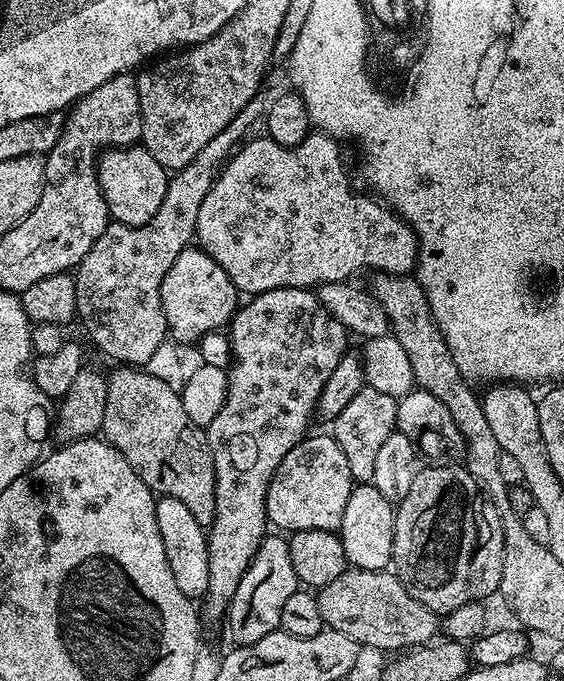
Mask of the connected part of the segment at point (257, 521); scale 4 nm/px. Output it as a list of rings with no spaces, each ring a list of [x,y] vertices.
[[[279,288],[269,292],[255,293],[251,298],[245,300],[248,301],[245,304],[243,301],[237,307],[236,314],[230,321],[230,339],[234,363],[227,369],[228,389],[226,390],[226,402],[222,402],[222,410],[218,410],[218,414],[214,414],[214,418],[208,423],[206,429],[210,458],[214,458],[214,518],[206,528],[208,533],[210,582],[208,583],[208,595],[203,597],[202,600],[202,612],[207,619],[209,616],[212,620],[218,619],[219,616],[221,619],[227,613],[228,603],[234,598],[234,590],[238,590],[238,582],[242,582],[242,574],[246,574],[254,554],[258,554],[261,542],[263,542],[265,536],[269,535],[270,521],[266,510],[266,494],[268,493],[272,476],[278,470],[282,458],[286,458],[286,454],[290,454],[290,450],[294,450],[294,446],[299,444],[309,431],[308,423],[311,422],[312,416],[314,417],[316,412],[316,399],[322,394],[322,386],[326,386],[327,380],[330,379],[330,374],[334,374],[334,370],[340,364],[340,359],[349,351],[348,340],[350,341],[350,334],[342,326],[342,322],[338,322],[338,318],[331,316],[326,310],[326,306],[322,306],[320,297],[315,291],[307,288]]]

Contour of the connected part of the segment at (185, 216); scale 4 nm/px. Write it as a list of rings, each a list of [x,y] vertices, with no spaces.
[[[255,103],[242,106],[242,110],[238,110],[238,114],[230,118],[226,130],[222,130],[222,134],[214,134],[214,138],[210,138],[210,142],[206,142],[206,146],[202,146],[202,150],[194,154],[192,161],[171,177],[170,194],[164,199],[162,206],[158,206],[158,214],[154,214],[150,222],[137,228],[115,222],[109,223],[102,238],[98,238],[94,246],[90,246],[90,254],[86,254],[86,258],[82,258],[82,262],[75,269],[76,316],[84,323],[84,328],[88,331],[89,338],[96,343],[97,350],[105,352],[110,359],[116,360],[112,362],[117,365],[144,366],[153,357],[155,351],[166,342],[169,330],[166,314],[162,310],[162,294],[160,293],[162,278],[166,278],[178,254],[182,254],[182,250],[193,243],[202,198],[206,198],[206,194],[212,189],[212,184],[216,181],[218,171],[225,160],[249,135],[247,132],[255,126],[256,119],[258,121],[261,119],[261,109],[258,110],[256,107]]]

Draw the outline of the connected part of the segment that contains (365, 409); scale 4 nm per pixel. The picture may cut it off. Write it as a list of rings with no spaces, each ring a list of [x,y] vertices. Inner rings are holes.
[[[363,387],[349,404],[342,409],[330,424],[330,435],[338,442],[342,454],[346,454],[346,462],[350,462],[350,474],[356,484],[371,484],[374,478],[374,461],[378,459],[378,449],[386,443],[386,438],[397,431],[396,415],[398,414],[397,397],[382,394],[382,390]]]

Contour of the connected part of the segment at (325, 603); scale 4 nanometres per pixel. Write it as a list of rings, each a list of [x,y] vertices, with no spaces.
[[[349,567],[330,586],[315,593],[318,610],[325,625],[355,640],[357,645],[381,648],[388,654],[411,650],[435,641],[438,636],[438,616],[418,598],[410,598],[406,586],[388,570],[375,572]]]

